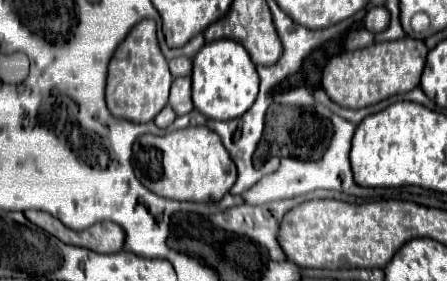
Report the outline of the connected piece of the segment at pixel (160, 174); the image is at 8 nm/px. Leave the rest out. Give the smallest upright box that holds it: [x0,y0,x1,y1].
[133,125,237,201]

